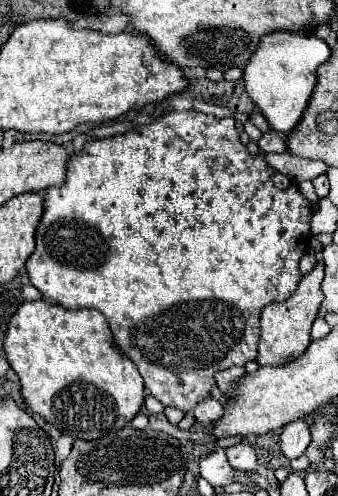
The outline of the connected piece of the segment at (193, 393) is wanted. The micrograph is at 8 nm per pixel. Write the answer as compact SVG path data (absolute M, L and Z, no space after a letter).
M174 111L150 125L140 125L128 133L88 141L84 151L68 161L66 183L62 187L46 189L44 207L42 223L36 231L36 249L32 259L28 257L26 261L30 283L46 299L52 299L66 309L92 307L104 313L114 333L116 345L136 363L144 379L144 387L150 391L150 395L154 395L162 405L176 407L184 413L192 413L202 399L210 397L210 391L216 387L216 371L228 369L232 365L246 365L248 361L256 359L260 341L260 313L266 305L288 299L296 291L302 279L298 263L310 245L312 207L300 193L298 185L280 171L274 171L262 159L262 155L250 155L246 151L236 131L234 119L218 119L198 111Z

